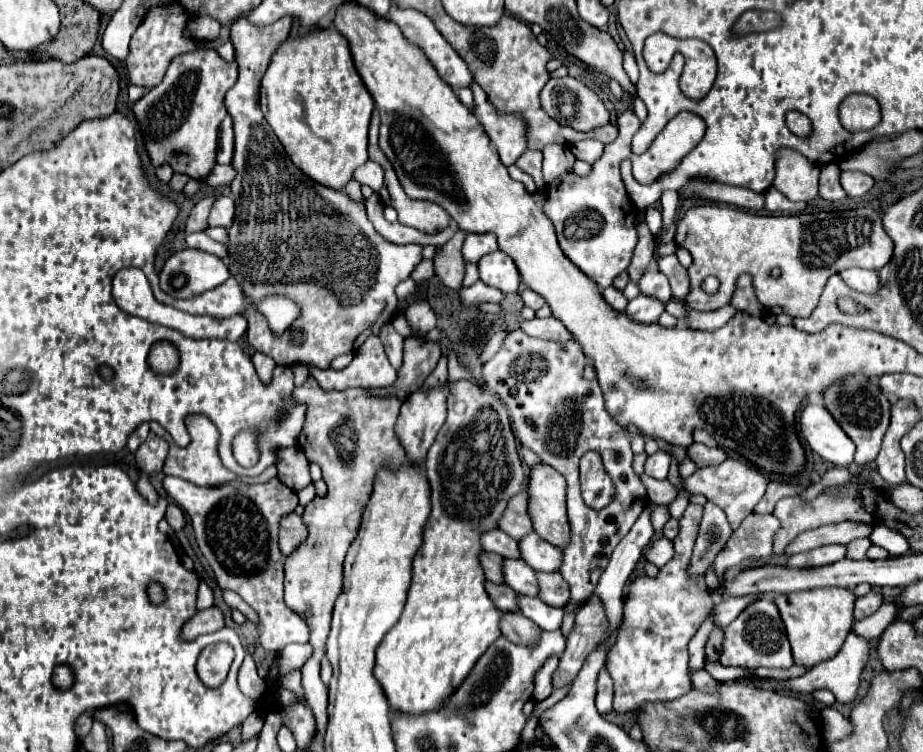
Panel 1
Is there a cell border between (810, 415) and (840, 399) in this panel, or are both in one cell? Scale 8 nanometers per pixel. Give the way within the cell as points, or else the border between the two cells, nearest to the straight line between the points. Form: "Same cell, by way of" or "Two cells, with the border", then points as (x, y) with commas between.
Two cells, with the border (823, 403), (824, 407), (831, 412), (836, 423), (840, 424), (844, 433), (854, 442), (856, 446), (854, 465)

